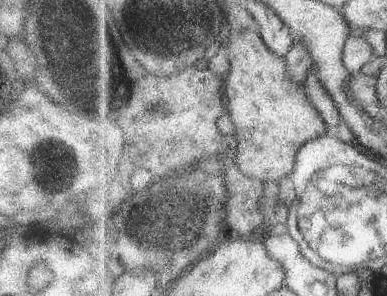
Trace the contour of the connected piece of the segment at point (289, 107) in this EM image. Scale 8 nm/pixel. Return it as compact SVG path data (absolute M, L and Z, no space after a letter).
M258 27L244 30L237 38L230 36L226 45L231 68L225 96L241 144L237 162L245 176L281 185L293 174L305 144L332 132L333 126L308 100L306 88L292 79L288 60L269 48Z

